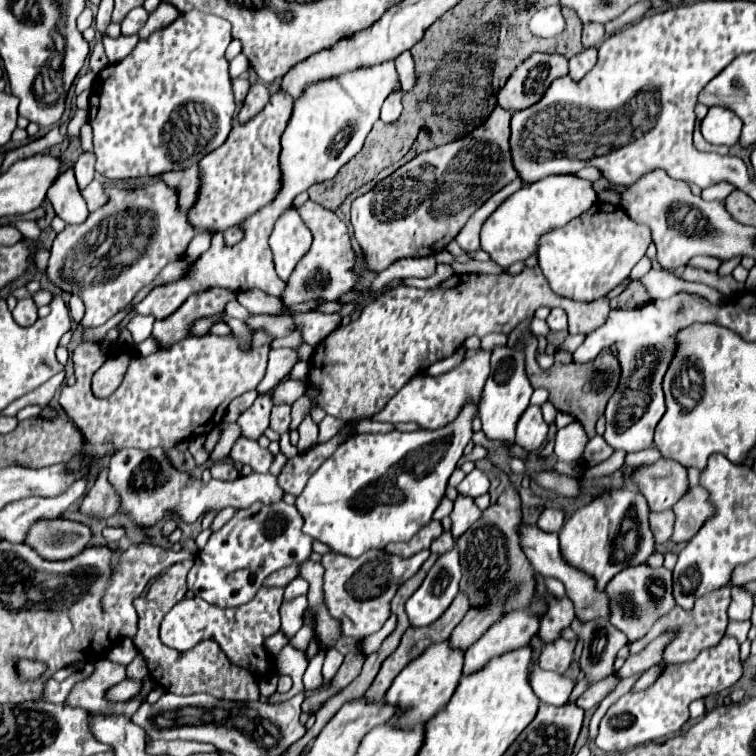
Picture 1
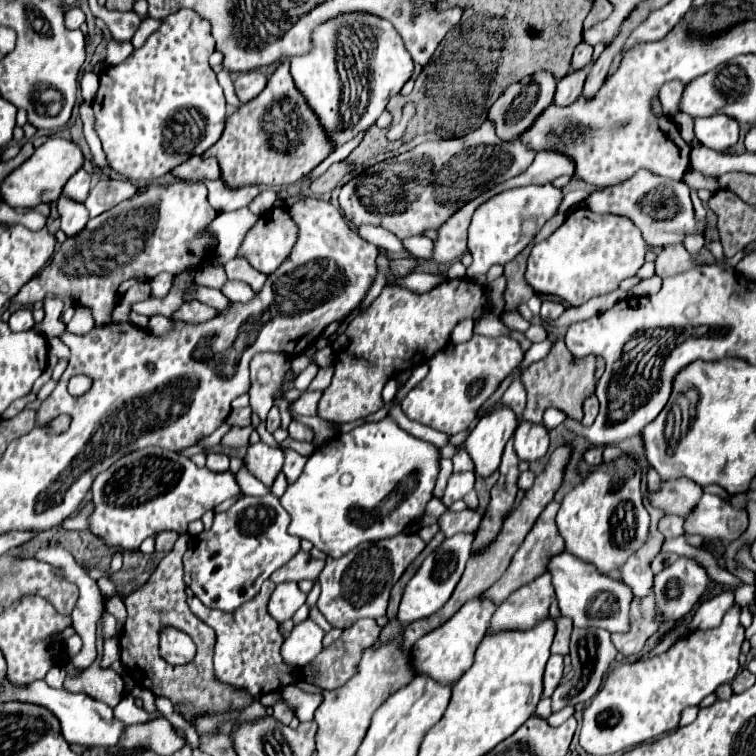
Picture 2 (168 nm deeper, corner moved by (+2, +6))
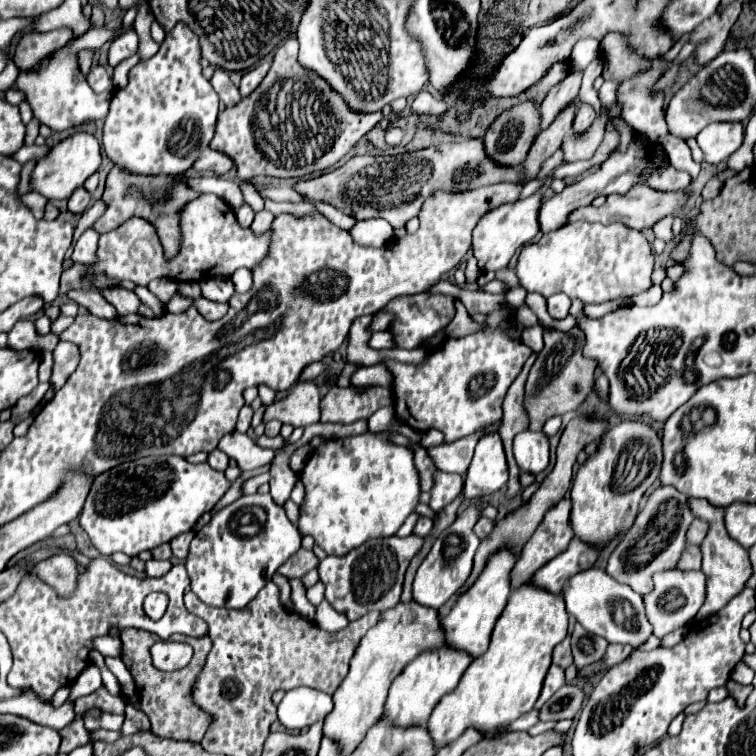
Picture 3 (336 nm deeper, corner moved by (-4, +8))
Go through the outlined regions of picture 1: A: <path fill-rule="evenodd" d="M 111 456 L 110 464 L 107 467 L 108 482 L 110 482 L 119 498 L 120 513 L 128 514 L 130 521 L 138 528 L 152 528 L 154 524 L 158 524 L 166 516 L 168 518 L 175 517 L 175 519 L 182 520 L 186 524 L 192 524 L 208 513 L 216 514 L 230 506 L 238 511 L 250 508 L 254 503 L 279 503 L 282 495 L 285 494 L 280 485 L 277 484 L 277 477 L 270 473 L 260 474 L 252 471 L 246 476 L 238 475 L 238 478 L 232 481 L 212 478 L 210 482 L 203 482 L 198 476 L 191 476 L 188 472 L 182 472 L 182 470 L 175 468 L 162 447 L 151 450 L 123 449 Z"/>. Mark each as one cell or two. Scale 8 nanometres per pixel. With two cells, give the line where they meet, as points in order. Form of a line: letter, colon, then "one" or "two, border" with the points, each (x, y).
A: one

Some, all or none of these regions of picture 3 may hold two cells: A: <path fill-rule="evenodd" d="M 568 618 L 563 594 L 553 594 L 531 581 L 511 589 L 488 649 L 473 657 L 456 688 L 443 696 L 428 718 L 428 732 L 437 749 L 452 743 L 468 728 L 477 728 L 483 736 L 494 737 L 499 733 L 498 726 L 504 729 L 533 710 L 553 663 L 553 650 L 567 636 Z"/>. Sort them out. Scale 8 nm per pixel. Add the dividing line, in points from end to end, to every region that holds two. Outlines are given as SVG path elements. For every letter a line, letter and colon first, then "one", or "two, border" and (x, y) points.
A: one

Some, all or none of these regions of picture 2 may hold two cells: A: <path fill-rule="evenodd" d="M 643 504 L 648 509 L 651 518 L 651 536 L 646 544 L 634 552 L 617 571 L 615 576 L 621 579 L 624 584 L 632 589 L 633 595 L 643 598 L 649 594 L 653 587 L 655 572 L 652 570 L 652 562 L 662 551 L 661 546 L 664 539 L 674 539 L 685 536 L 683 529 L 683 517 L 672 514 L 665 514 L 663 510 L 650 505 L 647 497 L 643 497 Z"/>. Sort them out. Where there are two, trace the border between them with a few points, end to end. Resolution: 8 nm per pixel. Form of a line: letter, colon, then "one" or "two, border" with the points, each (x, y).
A: two, border (665, 515), (656, 524), (656, 529), (664, 538)

